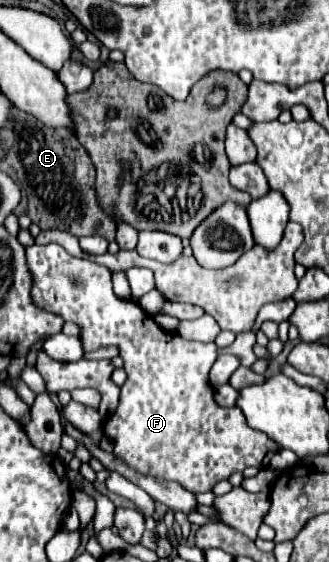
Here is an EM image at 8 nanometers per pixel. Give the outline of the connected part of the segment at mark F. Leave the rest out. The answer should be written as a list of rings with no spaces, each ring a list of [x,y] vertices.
[[[29,245],[25,247],[27,267],[33,277],[31,299],[43,309],[61,315],[65,321],[73,321],[79,327],[79,337],[85,351],[101,349],[105,345],[117,345],[119,357],[125,361],[127,381],[121,385],[121,397],[115,413],[103,423],[103,433],[113,441],[115,459],[123,461],[139,475],[151,475],[165,481],[175,481],[187,491],[213,491],[213,487],[229,479],[231,473],[245,467],[265,469],[271,457],[279,451],[279,445],[267,435],[251,429],[245,423],[239,407],[221,407],[213,397],[209,383],[209,369],[215,361],[215,343],[187,341],[177,333],[161,329],[155,319],[133,303],[119,299],[111,287],[111,271],[103,265],[87,259],[71,257],[61,245]]]

